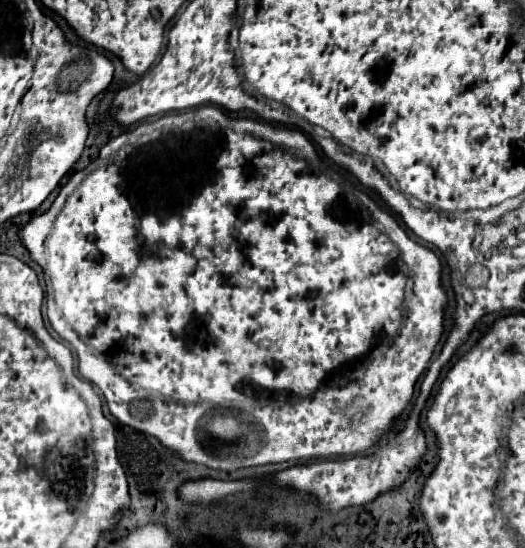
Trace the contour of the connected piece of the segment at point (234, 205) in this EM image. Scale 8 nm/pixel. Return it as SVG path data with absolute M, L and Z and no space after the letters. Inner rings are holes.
M205 105L185 111L181 115L165 115L157 121L141 123L139 127L113 137L101 148L98 157L88 167L71 176L45 213L31 217L31 221L21 227L21 231L17 233L19 241L25 245L31 259L42 267L44 281L49 286L49 289L45 290L48 320L51 327L59 333L59 337L75 349L78 372L89 383L99 387L111 415L121 425L133 427L147 435L155 435L155 439L163 447L173 451L183 461L199 463L219 471L237 471L269 463L309 463L317 459L361 455L375 447L386 435L384 433L395 431L394 419L397 421L401 413L407 409L415 391L415 383L427 369L435 353L435 347L441 341L445 315L443 311L447 307L447 293L441 285L441 261L429 247L415 243L395 221L391 211L381 207L375 199L363 193L361 201L361 197L355 193L355 185L327 177L319 169L319 155L315 151L297 153L301 151L299 147L289 149L285 145L271 143L261 135L249 131L235 131L231 123L235 121L215 105ZM359 355L365 355L361 359L364 362L348 373L337 373L339 369L343 369L343 365L351 365L351 361L355 361ZM145 367L163 369L149 371ZM259 389L269 391L261 398ZM169 401L209 403L228 408L230 412L236 408L238 416L227 416L221 428L218 428L218 433L224 436L224 441L237 442L235 449L203 449L197 437L197 421L205 413L205 405L175 405Z

